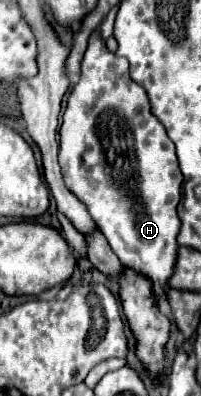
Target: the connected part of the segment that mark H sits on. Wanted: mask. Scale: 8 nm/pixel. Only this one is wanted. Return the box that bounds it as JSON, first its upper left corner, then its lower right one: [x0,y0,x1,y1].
[59,31,183,303]

